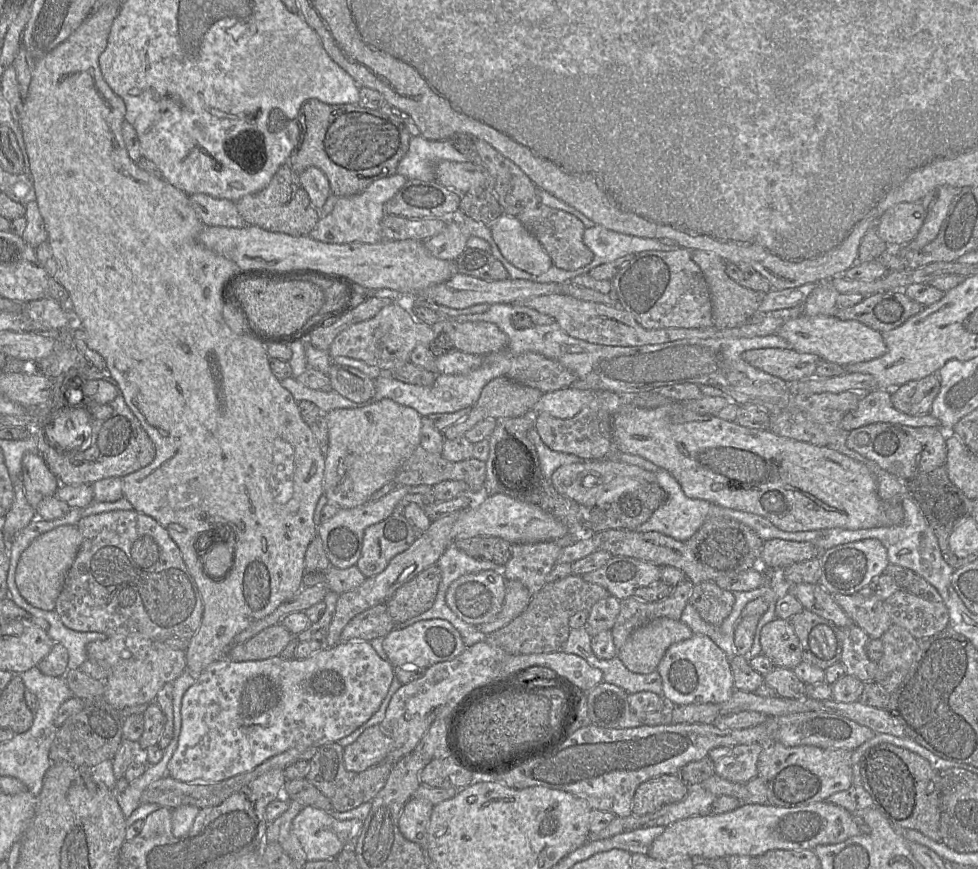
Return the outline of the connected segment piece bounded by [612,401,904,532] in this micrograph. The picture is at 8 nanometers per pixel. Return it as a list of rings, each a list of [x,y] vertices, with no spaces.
[[[678,401],[651,409],[633,404],[620,407],[612,419],[612,445],[618,451],[643,457],[668,471],[687,497],[759,515],[785,532],[869,529],[897,526],[904,521],[902,505],[880,499],[874,476],[861,462],[827,446],[778,436],[770,430],[743,427],[715,415],[698,414]]]

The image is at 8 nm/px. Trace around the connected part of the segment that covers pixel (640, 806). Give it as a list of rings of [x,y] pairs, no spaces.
[[[677,774],[661,775],[642,782],[632,800],[632,814],[642,816],[683,800],[689,786]]]

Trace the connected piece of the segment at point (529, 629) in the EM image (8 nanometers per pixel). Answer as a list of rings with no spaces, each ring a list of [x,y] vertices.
[[[570,574],[555,582],[545,583],[541,590],[532,596],[525,610],[509,624],[485,637],[491,646],[503,650],[508,655],[541,654],[561,651],[569,636],[569,619],[579,611],[590,611],[599,600],[610,595],[600,585],[589,583],[581,576]]]

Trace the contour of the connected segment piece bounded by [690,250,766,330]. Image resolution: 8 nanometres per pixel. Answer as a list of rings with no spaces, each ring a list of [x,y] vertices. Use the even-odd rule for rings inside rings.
[[[690,251],[693,261],[699,266],[710,291],[712,320],[716,328],[730,329],[747,322],[758,312],[766,293],[743,287],[726,274],[726,261],[707,251]]]

